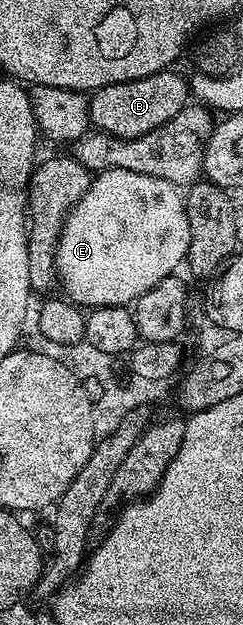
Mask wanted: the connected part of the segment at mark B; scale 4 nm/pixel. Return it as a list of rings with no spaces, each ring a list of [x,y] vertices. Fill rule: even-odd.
[[[170,69],[161,70],[140,80],[128,80],[120,84],[108,84],[93,91],[90,100],[90,124],[113,138],[139,138],[160,124],[168,124],[172,116],[179,114],[191,97],[187,79],[174,75]]]

